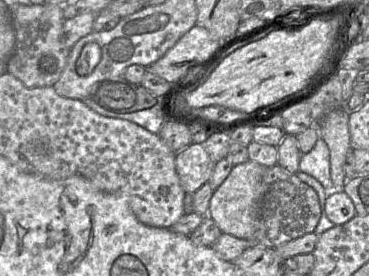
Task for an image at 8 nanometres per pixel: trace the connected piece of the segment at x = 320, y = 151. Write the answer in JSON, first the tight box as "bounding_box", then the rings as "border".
{"bounding_box":[298,137,335,192],"border":[[[319,137],[312,150],[301,155],[298,170],[317,179],[330,192],[335,188],[330,178],[329,160],[329,148],[326,142]]]}

